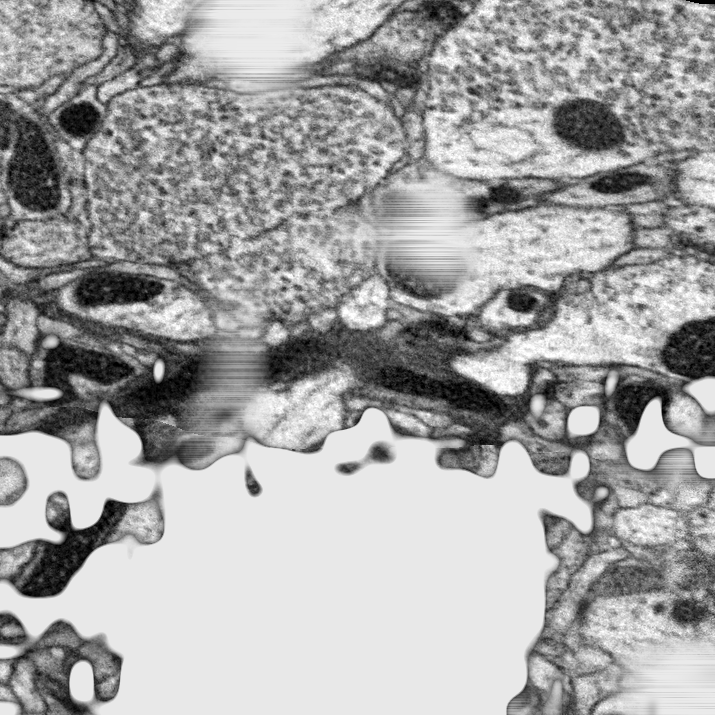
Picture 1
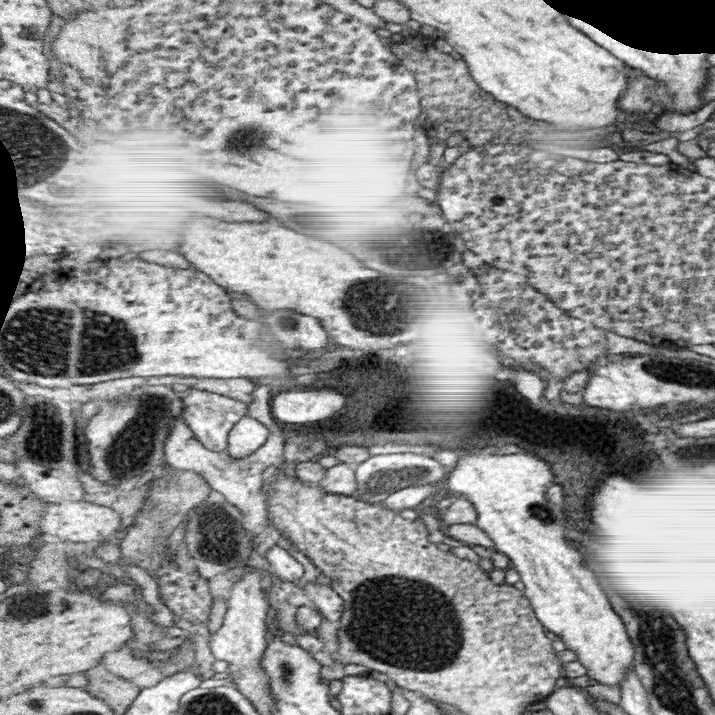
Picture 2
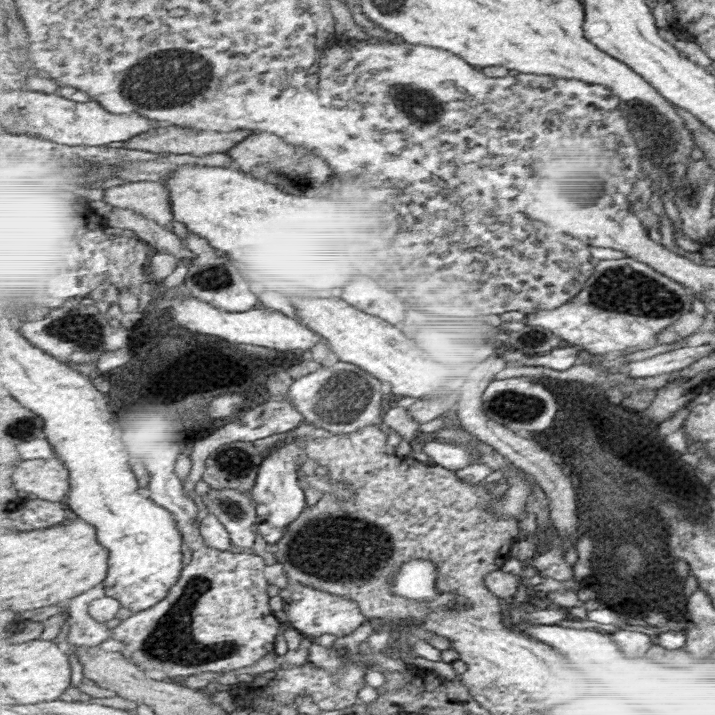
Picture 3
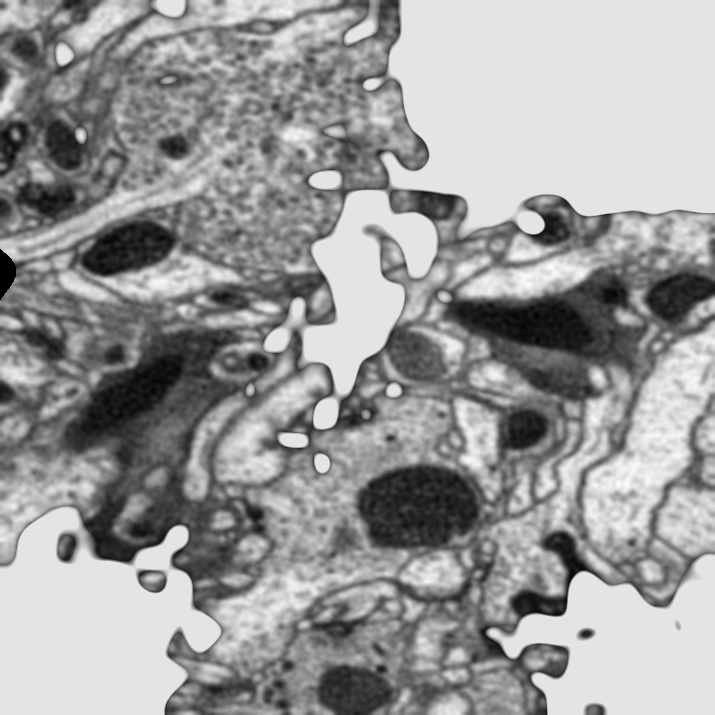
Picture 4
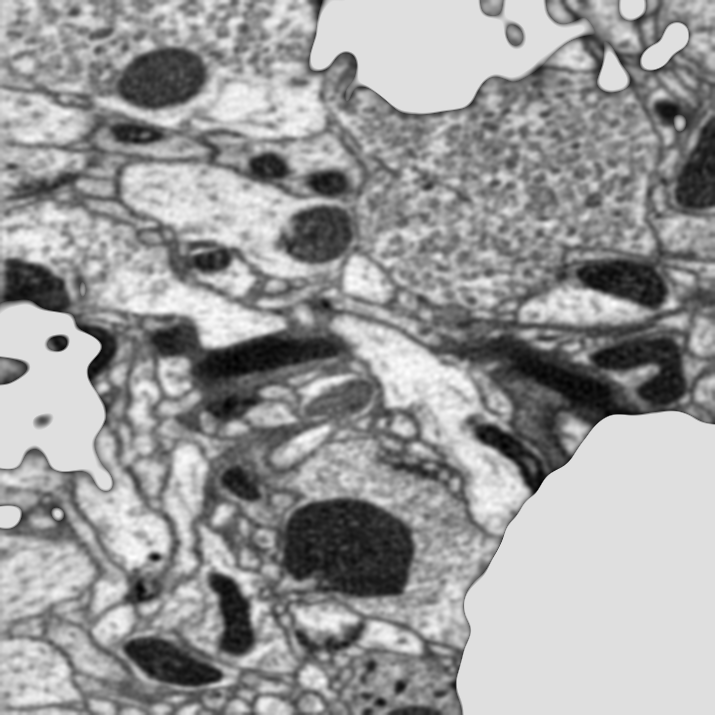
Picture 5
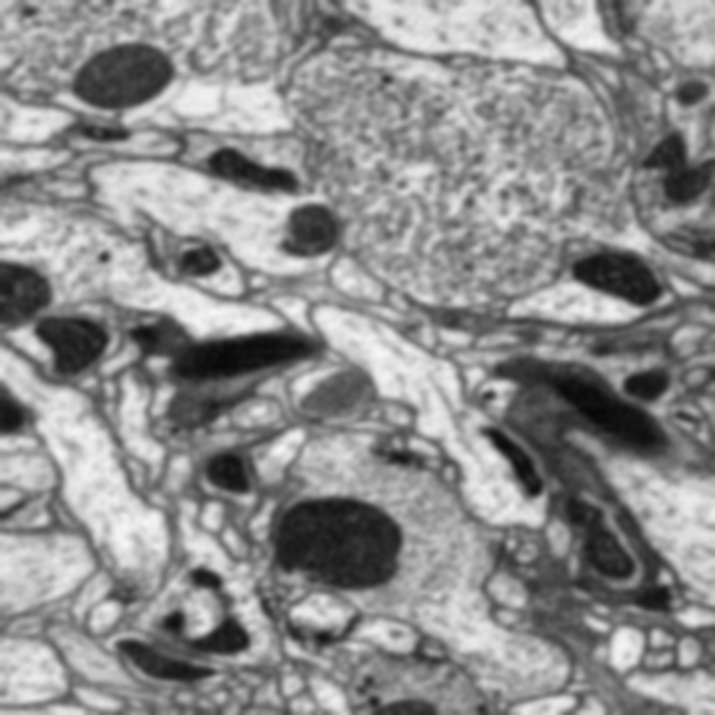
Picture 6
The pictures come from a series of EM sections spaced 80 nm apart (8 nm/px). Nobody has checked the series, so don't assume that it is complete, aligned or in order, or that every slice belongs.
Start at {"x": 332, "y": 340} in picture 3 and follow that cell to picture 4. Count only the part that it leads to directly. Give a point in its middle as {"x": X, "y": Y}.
{"x": 250, "y": 452}

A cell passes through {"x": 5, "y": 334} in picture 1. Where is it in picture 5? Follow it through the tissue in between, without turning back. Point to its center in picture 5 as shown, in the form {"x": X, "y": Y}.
{"x": 705, "y": 339}

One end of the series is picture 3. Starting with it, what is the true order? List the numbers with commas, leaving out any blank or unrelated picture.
3, 4, 6, 5, 1, 2

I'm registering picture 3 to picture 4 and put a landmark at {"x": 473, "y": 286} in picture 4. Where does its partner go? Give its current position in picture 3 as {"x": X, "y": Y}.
{"x": 287, "y": 328}

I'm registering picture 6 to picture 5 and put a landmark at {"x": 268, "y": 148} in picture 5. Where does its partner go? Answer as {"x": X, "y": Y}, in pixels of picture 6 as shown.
{"x": 227, "y": 145}

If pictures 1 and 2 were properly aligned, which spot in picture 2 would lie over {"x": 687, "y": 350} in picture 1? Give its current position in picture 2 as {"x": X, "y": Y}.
{"x": 117, "y": 348}

